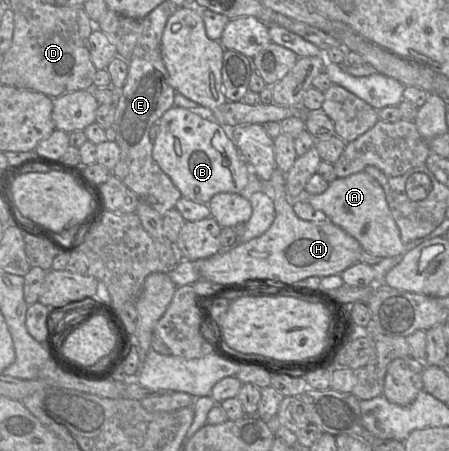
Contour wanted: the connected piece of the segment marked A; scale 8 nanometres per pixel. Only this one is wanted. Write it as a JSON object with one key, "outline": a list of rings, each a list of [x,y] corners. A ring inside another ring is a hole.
{"outline":[[[365,171],[335,179],[321,194],[311,195],[303,192],[302,197],[295,200],[305,200],[315,210],[325,213],[332,223],[354,237],[364,251],[380,258],[403,254],[405,244],[401,240],[384,190],[379,182]]]}

